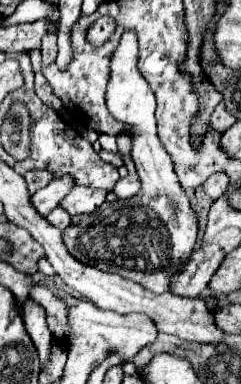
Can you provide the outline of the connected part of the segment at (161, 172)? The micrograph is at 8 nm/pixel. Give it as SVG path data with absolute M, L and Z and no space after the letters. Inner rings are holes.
M126 29L112 55L106 107L118 121L128 125L132 137L132 161L142 187L130 199L104 203L90 215L72 217L70 225L64 229L64 245L74 259L80 259L80 263L132 279L152 293L168 293L170 277L196 245L198 225L190 201L174 173L172 159L156 135L156 99L136 63L138 39L132 29Z

